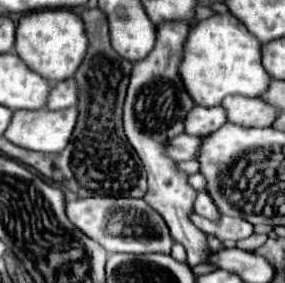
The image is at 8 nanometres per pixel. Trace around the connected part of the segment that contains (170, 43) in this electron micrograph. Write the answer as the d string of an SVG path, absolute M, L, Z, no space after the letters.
M171 22L171 24L157 26L155 48L145 60L133 64L131 82L123 104L123 130L129 144L139 154L149 176L149 190L145 194L145 202L165 218L173 240L185 246L187 264L199 266L199 264L209 264L211 248L207 244L207 236L189 220L193 212L195 190L187 182L187 172L179 170L177 162L165 154L165 146L169 144L169 140L185 132L185 116L195 106L179 74L179 64L183 60L183 48L187 36L189 36L189 26L185 22L181 24Z

